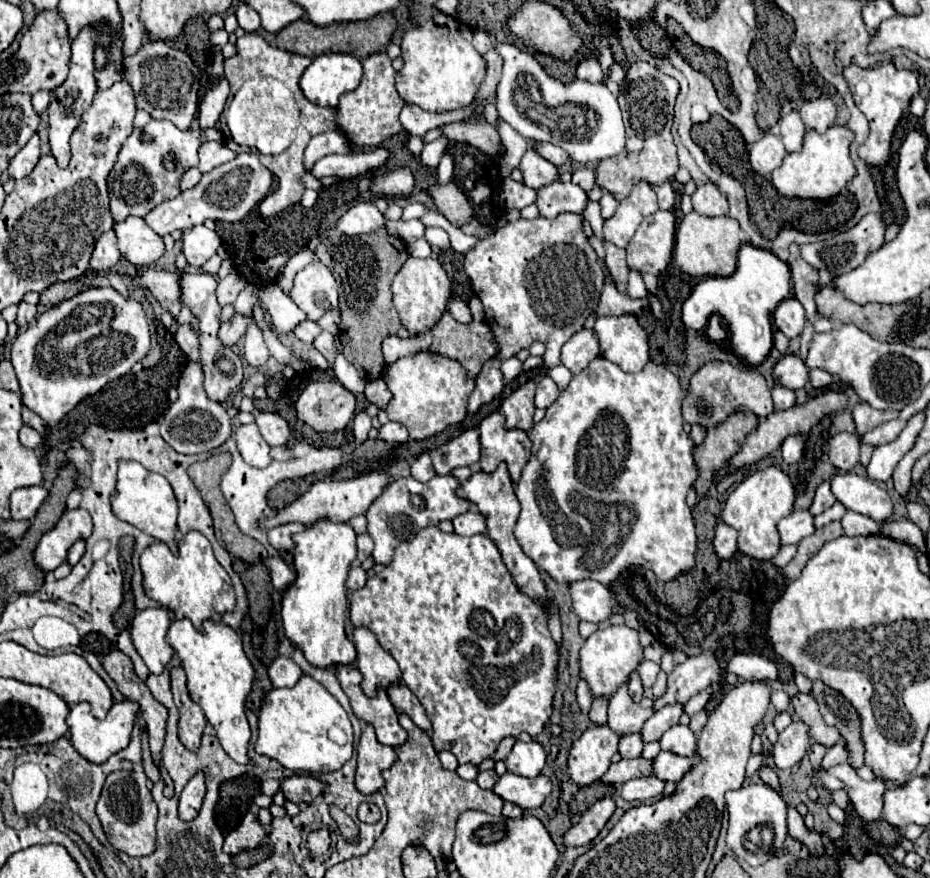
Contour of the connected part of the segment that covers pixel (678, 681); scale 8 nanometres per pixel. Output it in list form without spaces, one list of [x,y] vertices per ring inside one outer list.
[[[715,650],[701,652],[695,658],[687,658],[683,664],[677,664],[675,670],[667,678],[667,692],[655,700],[653,708],[659,710],[667,704],[681,702],[685,704],[691,696],[707,688],[711,682],[723,678],[723,670],[715,660]]]

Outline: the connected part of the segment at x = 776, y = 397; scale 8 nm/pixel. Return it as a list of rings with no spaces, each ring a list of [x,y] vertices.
[[[775,384],[771,388],[771,396],[773,396],[775,410],[787,410],[787,408],[795,406],[795,392],[789,388],[783,388],[781,384]]]

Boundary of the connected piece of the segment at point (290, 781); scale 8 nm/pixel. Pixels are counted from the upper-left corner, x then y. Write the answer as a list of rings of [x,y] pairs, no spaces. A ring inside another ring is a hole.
[[[295,774],[281,782],[281,792],[285,794],[287,800],[295,804],[313,802],[323,792],[323,788],[325,784],[313,774]]]

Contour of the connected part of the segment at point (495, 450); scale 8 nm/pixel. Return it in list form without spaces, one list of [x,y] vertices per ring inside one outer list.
[[[501,412],[489,414],[481,426],[481,462],[483,472],[493,472],[499,462],[505,462],[513,484],[519,482],[521,470],[531,456],[531,440],[523,430],[507,430]]]

